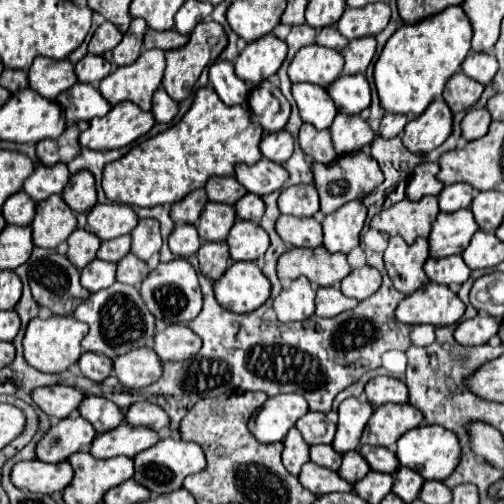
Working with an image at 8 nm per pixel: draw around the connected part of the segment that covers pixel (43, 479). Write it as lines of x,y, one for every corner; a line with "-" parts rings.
24,460
14,464
10,478
20,490
52,494
62,492
68,486
72,480
72,466
68,462
44,464
40,460

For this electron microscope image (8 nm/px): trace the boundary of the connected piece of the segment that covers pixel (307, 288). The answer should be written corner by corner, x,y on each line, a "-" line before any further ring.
300,276
290,282
290,286
282,288
282,292
274,298
274,312
280,322
296,322
310,318
314,314
314,288
308,278

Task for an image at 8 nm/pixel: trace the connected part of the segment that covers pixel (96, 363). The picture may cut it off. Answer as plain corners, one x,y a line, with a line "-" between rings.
84,352
78,360
78,366
80,366
80,372
94,382
102,382
112,372
112,360
96,352

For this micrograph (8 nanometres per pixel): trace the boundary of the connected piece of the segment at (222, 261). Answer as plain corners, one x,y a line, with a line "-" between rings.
204,242
198,250
200,272
210,280
218,280
230,264
230,254
226,242

